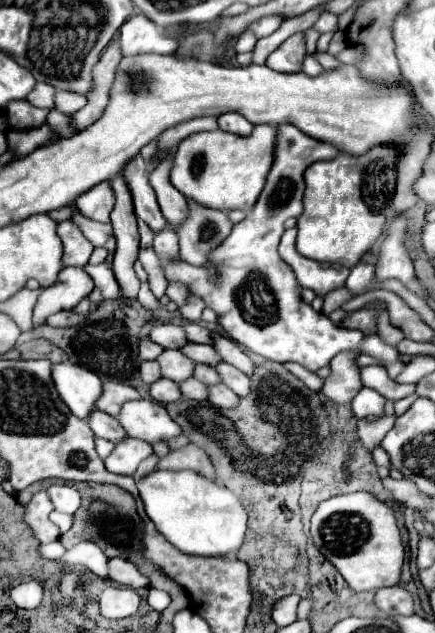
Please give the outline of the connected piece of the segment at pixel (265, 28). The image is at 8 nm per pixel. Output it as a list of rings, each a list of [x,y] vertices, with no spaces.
[[[267,16],[267,18],[255,20],[247,30],[255,32],[257,38],[263,38],[263,36],[273,34],[273,30],[277,30],[277,28],[279,28],[279,22],[283,22],[283,20],[285,20],[283,16]]]

